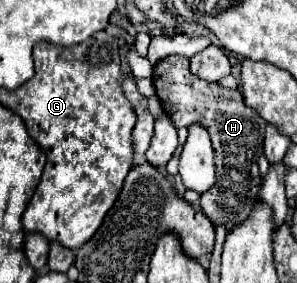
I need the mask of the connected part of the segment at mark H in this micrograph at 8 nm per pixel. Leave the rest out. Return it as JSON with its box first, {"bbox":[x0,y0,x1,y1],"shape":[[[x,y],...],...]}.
{"bbox":[154,56,266,232],"shape":[[[168,56],[160,60],[154,66],[156,96],[176,128],[198,122],[208,130],[216,158],[216,184],[200,196],[200,208],[214,226],[224,226],[230,232],[250,216],[258,202],[258,192],[262,188],[258,156],[264,152],[266,122],[244,104],[240,90],[228,90],[220,84],[200,80],[190,72],[188,64],[190,60],[184,56]]]}

